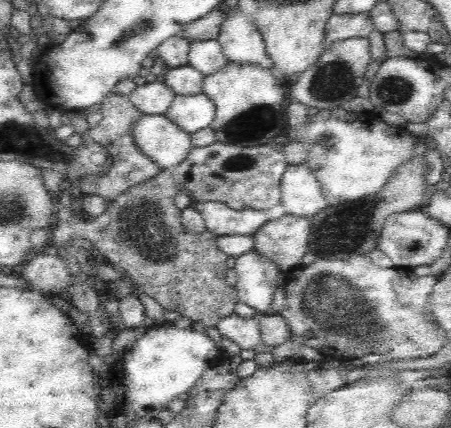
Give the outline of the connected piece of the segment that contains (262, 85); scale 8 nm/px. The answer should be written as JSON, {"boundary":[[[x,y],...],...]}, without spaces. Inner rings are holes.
{"boundary":[[[227,61],[220,70],[204,77],[202,93],[214,103],[215,115],[209,127],[220,142],[260,146],[272,142],[286,126],[284,104],[289,96],[284,92],[282,81],[274,76],[271,69]]]}

